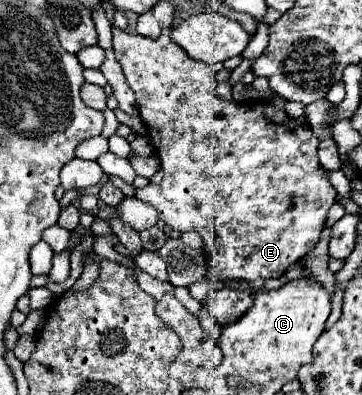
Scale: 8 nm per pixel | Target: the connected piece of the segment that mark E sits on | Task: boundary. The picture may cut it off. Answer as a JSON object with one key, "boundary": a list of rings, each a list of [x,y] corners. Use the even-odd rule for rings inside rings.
{"boundary":[[[172,27],[164,29],[158,39],[152,39],[114,29],[116,61],[124,71],[128,87],[136,95],[140,117],[148,127],[150,143],[164,171],[160,185],[146,185],[136,191],[136,197],[152,205],[158,217],[174,231],[200,233],[210,265],[218,267],[222,281],[244,281],[260,291],[266,279],[282,277],[292,263],[314,249],[326,213],[336,201],[338,193],[318,161],[320,139],[306,121],[290,119],[272,103],[238,105],[218,99],[214,69],[190,59],[184,49],[170,39],[170,31]]]}

